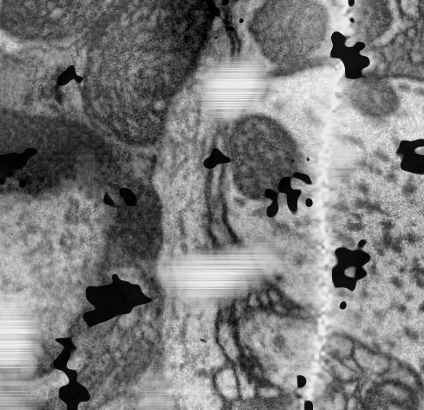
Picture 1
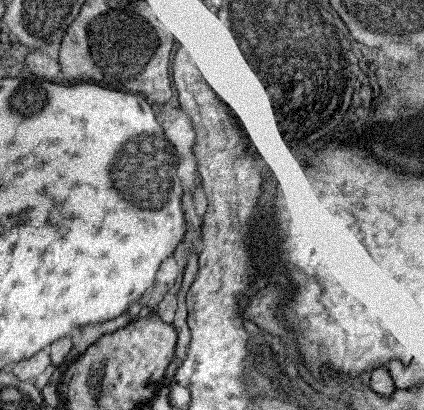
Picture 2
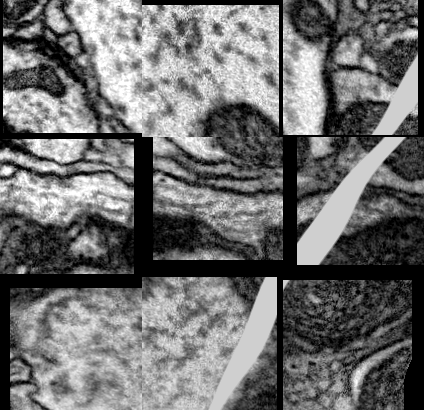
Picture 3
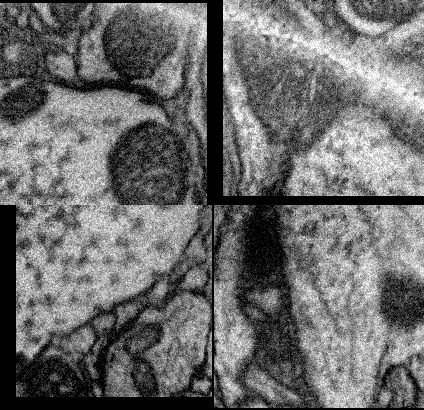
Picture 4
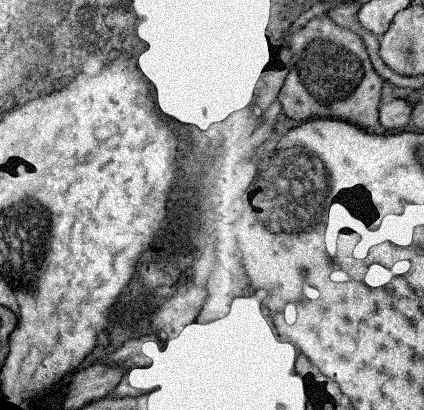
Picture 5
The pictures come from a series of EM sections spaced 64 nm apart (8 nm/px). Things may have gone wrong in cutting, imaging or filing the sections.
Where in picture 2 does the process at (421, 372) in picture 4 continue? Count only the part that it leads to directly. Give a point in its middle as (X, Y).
(405, 376)

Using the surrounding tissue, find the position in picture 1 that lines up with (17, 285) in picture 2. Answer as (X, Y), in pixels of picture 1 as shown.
(396, 287)

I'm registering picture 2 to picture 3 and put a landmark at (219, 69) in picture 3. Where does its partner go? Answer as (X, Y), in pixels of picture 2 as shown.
(75, 188)

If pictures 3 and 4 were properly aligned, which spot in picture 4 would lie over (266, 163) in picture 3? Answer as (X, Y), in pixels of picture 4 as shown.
(187, 162)

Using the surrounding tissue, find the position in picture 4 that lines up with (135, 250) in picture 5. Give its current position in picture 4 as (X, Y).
(283, 279)

